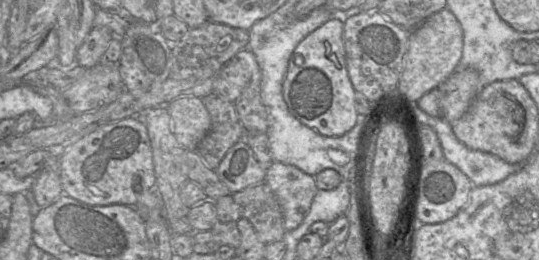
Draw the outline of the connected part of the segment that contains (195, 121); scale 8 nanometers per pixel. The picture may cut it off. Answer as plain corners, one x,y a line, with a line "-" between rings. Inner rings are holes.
179,97
167,106
171,116
173,133
177,141
188,151
197,151
198,145
208,133
211,119
202,98

